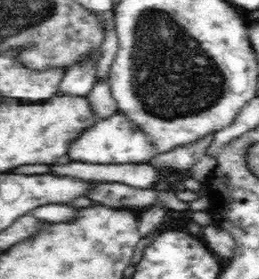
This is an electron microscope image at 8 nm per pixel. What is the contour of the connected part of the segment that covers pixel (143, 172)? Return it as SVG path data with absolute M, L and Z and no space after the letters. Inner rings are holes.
M67 164L67 166L53 166L55 174L67 174L67 176L77 176L77 178L85 178L85 180L105 180L105 182L121 182L121 184L129 184L129 186L137 186L137 188L151 188L157 172L147 166L147 164L127 164L127 166L89 166L89 164Z

